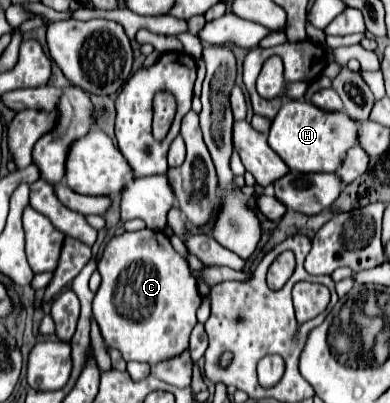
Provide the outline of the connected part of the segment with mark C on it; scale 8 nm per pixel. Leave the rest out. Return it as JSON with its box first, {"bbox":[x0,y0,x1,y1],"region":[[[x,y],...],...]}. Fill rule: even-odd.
{"bbox":[94,229,202,365],"region":[[[142,229],[112,237],[98,261],[98,271],[102,275],[102,285],[94,297],[94,319],[100,325],[108,347],[118,349],[126,361],[150,365],[180,355],[188,347],[188,337],[196,325],[196,309],[200,307],[202,297],[196,279],[190,275],[188,263],[174,251],[170,239],[162,231]]]}

